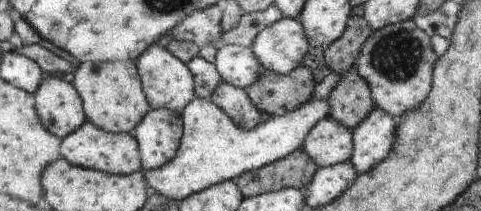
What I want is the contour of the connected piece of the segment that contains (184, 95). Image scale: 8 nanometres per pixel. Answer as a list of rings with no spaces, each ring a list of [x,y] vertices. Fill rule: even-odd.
[[[150,45],[135,61],[146,101],[152,110],[169,109],[181,115],[182,110],[195,95],[194,78],[188,66],[172,55],[166,48]]]

